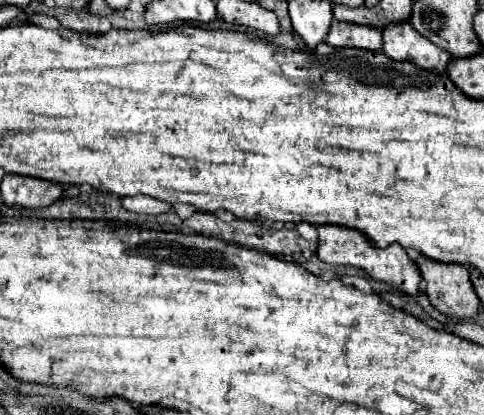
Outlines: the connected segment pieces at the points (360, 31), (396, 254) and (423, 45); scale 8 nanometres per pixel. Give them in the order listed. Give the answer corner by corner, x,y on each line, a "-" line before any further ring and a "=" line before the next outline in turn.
333,18
329,34
327,34
327,44
365,48
365,50
381,50
381,32
379,32
379,28
347,24
347,22
=
323,226
317,228
319,232
319,246
317,246
317,256
327,262
327,264
351,264
351,266
359,266
363,268
369,276
373,276
375,280
381,280
385,284
391,284
395,288
401,288
403,292
415,296
419,292
419,282
421,282
421,274
417,264
407,256
405,248
401,248
399,244
391,244
387,248
377,248
371,244
371,240
367,240
367,236
355,228
339,228
339,226
=
393,22
381,32
383,32
383,52
393,60
411,60
419,68
427,68
433,72
437,70
441,74
445,72
451,56
447,56
443,48
431,44
429,40
423,40
423,36
419,36
419,32
411,28
411,24

